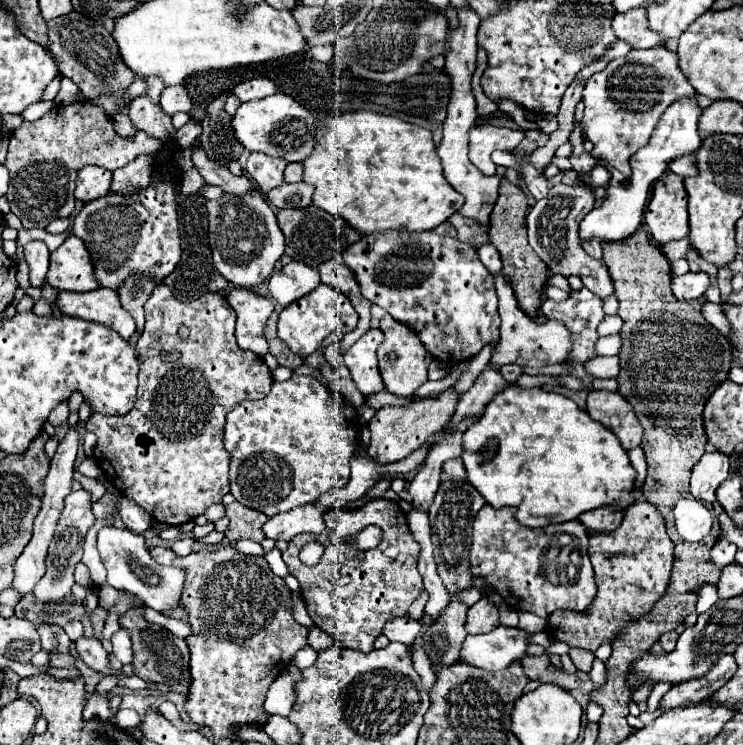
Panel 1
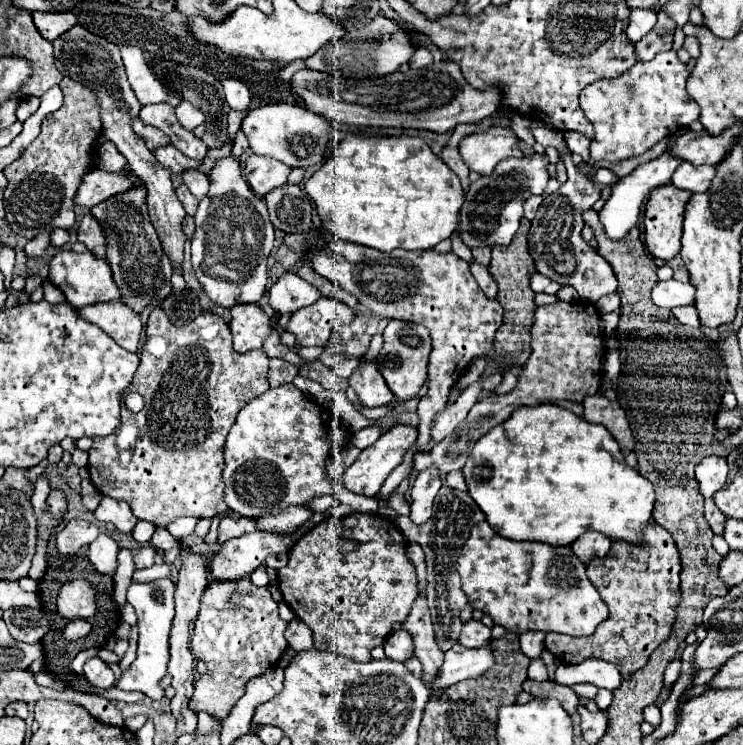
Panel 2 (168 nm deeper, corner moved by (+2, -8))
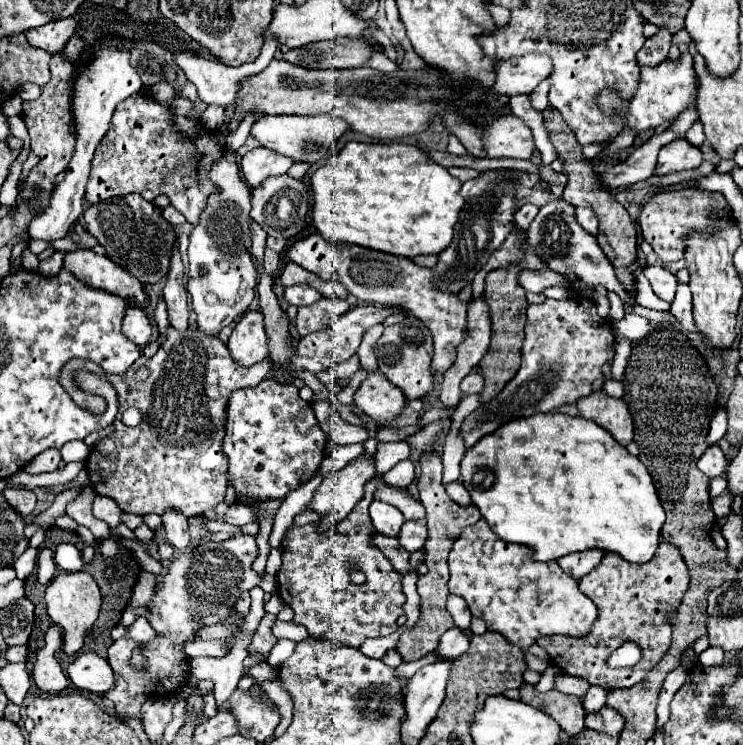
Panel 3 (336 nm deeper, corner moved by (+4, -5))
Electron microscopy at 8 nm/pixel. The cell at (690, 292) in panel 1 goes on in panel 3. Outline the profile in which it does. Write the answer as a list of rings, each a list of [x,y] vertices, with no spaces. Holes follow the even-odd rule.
[[[648,265],[644,269],[646,279],[650,281],[654,293],[662,299],[662,301],[672,301],[674,293],[676,293],[676,277],[662,265]]]

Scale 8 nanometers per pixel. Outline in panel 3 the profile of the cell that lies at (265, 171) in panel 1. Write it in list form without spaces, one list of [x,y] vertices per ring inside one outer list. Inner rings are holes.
[[[258,147],[248,151],[242,157],[240,167],[242,167],[242,177],[246,179],[246,183],[250,187],[258,187],[262,185],[264,179],[272,175],[284,175],[292,167],[292,163],[294,161],[290,161],[284,155],[278,155],[266,147]]]

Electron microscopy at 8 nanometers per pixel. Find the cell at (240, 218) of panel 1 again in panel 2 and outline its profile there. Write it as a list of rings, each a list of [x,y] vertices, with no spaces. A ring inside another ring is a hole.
[[[236,156],[216,160],[208,172],[208,178],[210,190],[200,200],[194,216],[196,232],[192,236],[192,268],[202,284],[202,292],[214,304],[222,308],[256,304],[266,290],[266,266],[270,250],[274,248],[274,228],[268,218],[266,204],[244,180],[240,158]],[[218,232],[230,232],[230,238],[220,240],[222,234]]]

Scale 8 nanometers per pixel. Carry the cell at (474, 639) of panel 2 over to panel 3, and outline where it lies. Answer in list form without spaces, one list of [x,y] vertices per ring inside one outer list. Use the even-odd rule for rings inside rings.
[[[452,627],[440,639],[440,645],[438,645],[440,655],[438,657],[440,659],[458,659],[460,655],[466,653],[466,647],[470,647],[470,639],[468,639],[466,631],[460,627]]]

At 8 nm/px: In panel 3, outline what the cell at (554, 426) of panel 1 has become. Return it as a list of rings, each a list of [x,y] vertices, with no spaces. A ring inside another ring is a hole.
[[[534,413],[526,419],[510,421],[464,453],[460,473],[472,503],[480,509],[490,529],[504,541],[532,547],[536,561],[552,561],[594,547],[614,551],[632,563],[646,563],[654,557],[660,543],[666,513],[650,473],[606,429],[588,419],[562,413]]]

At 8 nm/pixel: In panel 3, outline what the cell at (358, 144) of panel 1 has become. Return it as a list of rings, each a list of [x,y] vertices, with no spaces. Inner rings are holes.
[[[348,141],[340,153],[332,153],[324,165],[314,171],[310,183],[314,191],[312,221],[328,241],[362,245],[402,257],[444,251],[452,241],[454,225],[464,205],[464,199],[458,193],[462,183],[432,161],[422,149],[404,143]]]

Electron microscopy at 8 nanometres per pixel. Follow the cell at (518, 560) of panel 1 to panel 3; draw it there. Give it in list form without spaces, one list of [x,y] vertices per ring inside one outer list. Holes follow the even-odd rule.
[[[480,519],[478,523],[466,527],[460,537],[454,541],[450,551],[450,593],[460,595],[466,599],[468,609],[474,617],[486,621],[490,631],[502,633],[510,643],[518,647],[530,647],[542,635],[568,635],[580,637],[586,635],[598,617],[598,607],[588,595],[582,595],[578,581],[562,571],[558,563],[534,563],[530,559],[530,547],[518,547],[516,543],[506,543],[498,539],[488,523]]]

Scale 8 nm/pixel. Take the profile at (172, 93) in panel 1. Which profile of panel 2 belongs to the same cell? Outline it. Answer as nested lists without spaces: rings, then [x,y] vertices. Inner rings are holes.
[[[182,102],[178,108],[176,108],[176,116],[180,120],[180,124],[186,128],[186,130],[194,130],[196,126],[200,126],[206,118],[204,118],[204,112],[200,108],[196,108],[194,104],[190,102]]]

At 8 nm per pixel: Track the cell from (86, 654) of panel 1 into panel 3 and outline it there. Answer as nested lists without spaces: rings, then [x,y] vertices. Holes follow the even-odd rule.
[[[80,653],[68,667],[70,681],[84,691],[106,693],[114,685],[114,671],[106,659],[96,653]]]

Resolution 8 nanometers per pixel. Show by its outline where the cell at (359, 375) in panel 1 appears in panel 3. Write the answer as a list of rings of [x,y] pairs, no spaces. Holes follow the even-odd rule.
[[[374,373],[360,383],[358,391],[354,393],[354,405],[376,423],[386,425],[402,411],[402,407],[406,405],[406,397],[384,375]]]

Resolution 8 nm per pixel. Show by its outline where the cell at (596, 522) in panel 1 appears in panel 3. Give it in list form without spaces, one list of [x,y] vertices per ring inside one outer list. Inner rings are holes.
[[[578,551],[574,555],[564,555],[562,559],[558,559],[558,565],[574,579],[582,579],[602,561],[602,557],[604,551]]]

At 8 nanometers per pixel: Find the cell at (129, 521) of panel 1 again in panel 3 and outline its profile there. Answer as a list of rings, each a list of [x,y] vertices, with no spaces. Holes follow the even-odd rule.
[[[96,495],[96,499],[94,499],[94,517],[106,521],[110,527],[118,527],[122,523],[122,519],[120,519],[122,509],[118,507],[118,503],[114,503],[114,499]]]

